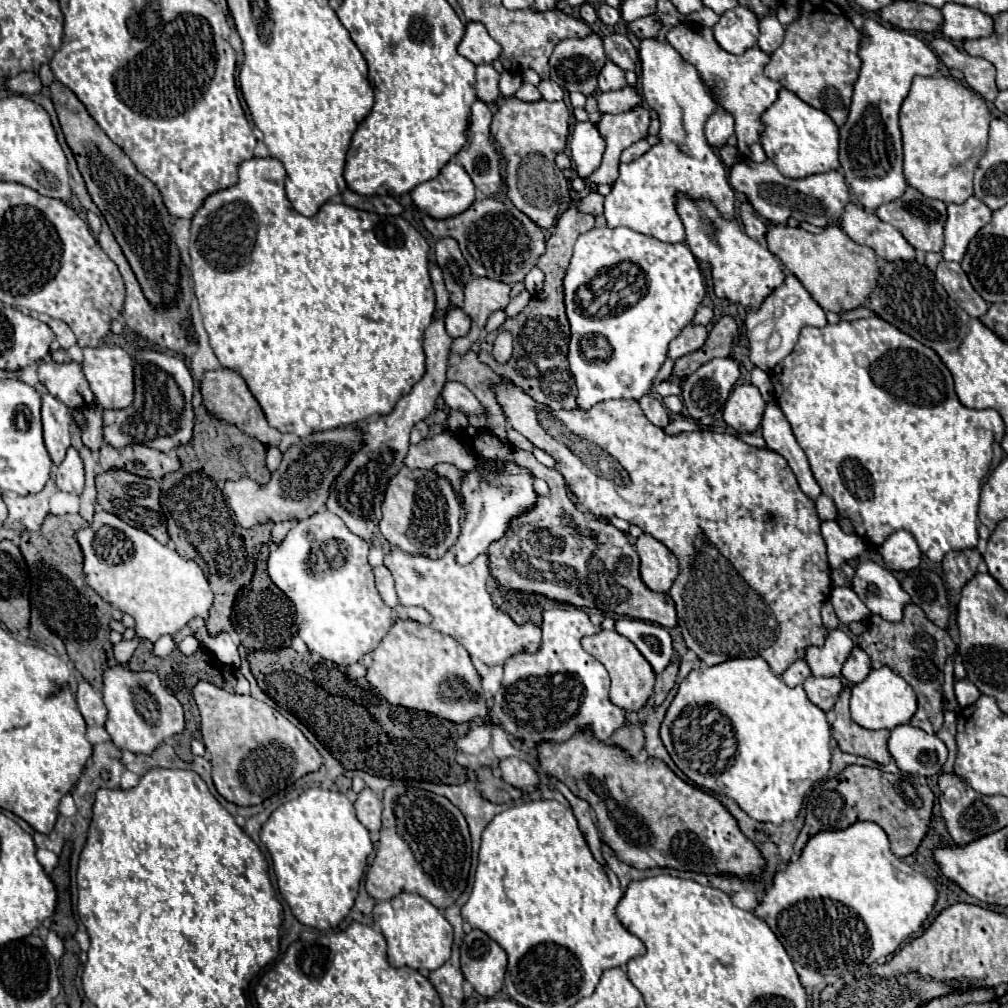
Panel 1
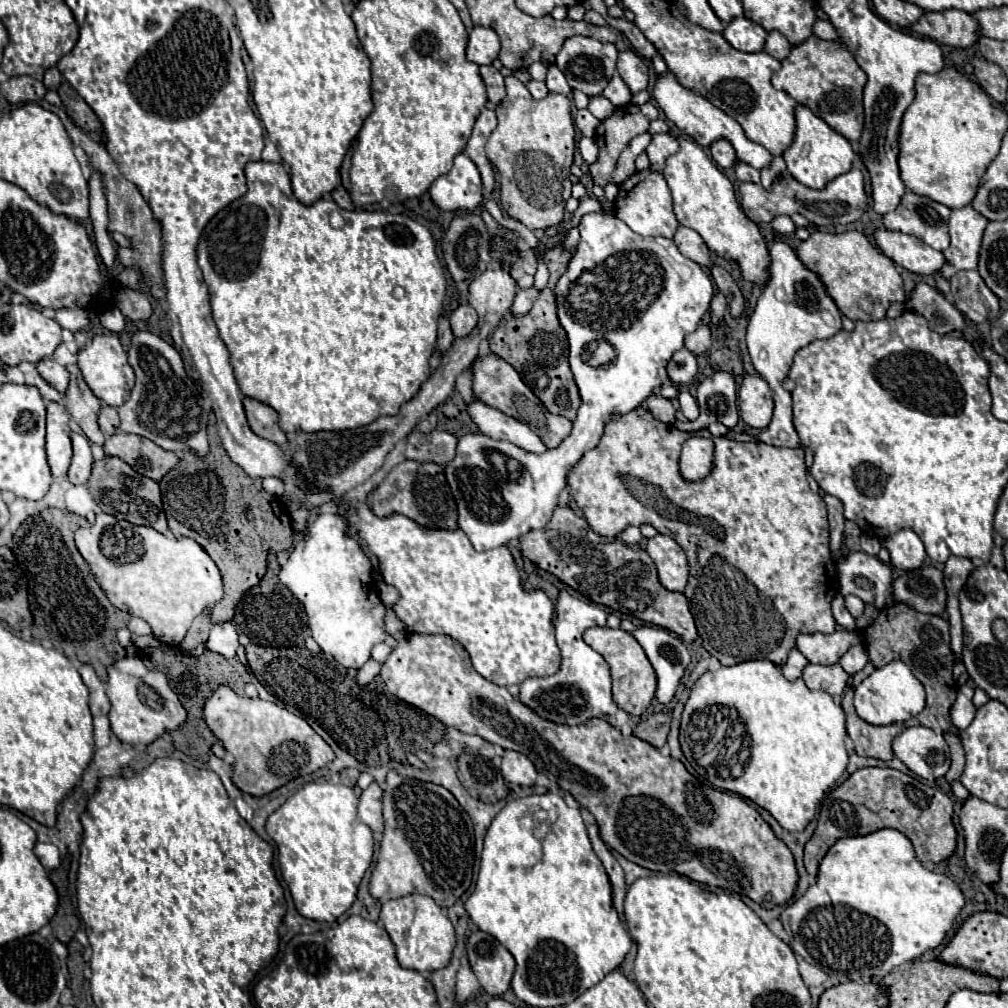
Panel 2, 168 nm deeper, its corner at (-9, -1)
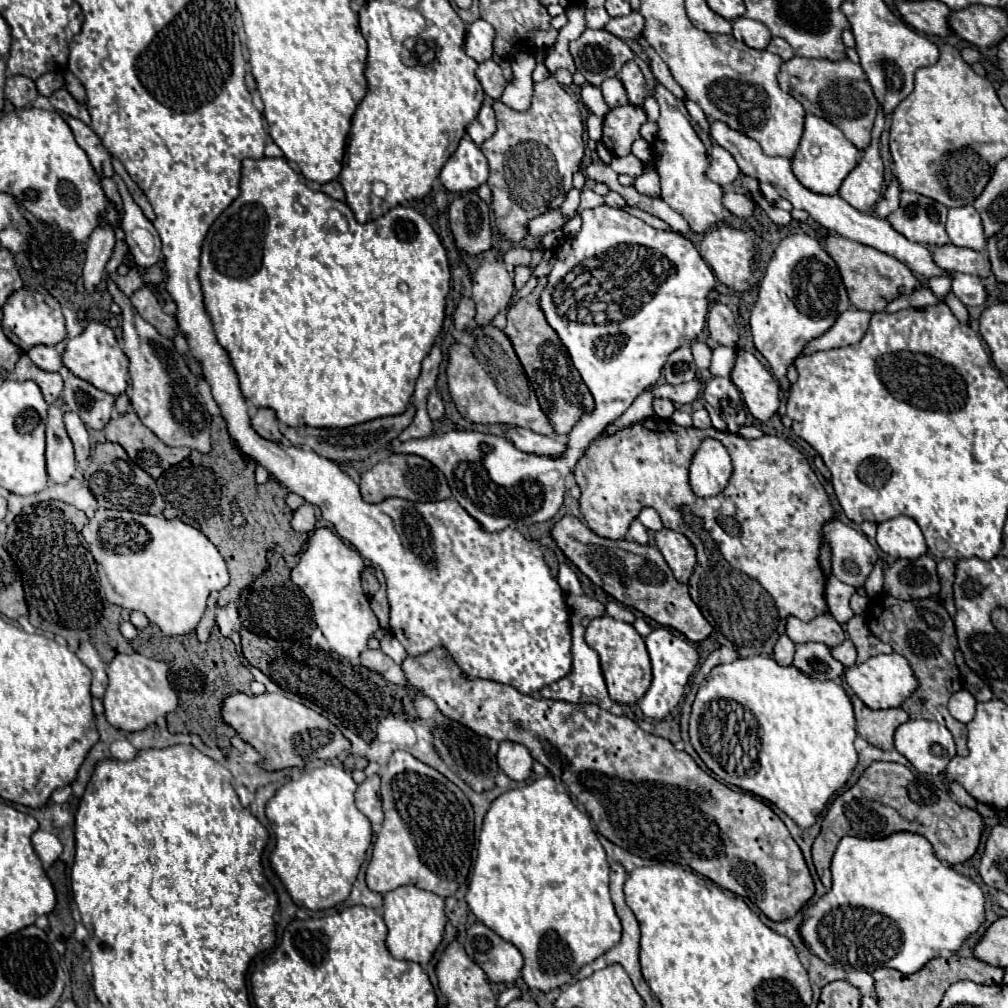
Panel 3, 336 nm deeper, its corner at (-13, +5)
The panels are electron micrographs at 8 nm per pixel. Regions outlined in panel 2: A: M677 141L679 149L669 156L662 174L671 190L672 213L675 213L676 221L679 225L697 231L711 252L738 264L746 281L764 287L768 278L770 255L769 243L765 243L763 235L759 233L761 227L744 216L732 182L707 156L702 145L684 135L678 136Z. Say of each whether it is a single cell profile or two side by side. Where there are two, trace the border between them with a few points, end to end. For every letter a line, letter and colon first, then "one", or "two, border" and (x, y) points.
A: one

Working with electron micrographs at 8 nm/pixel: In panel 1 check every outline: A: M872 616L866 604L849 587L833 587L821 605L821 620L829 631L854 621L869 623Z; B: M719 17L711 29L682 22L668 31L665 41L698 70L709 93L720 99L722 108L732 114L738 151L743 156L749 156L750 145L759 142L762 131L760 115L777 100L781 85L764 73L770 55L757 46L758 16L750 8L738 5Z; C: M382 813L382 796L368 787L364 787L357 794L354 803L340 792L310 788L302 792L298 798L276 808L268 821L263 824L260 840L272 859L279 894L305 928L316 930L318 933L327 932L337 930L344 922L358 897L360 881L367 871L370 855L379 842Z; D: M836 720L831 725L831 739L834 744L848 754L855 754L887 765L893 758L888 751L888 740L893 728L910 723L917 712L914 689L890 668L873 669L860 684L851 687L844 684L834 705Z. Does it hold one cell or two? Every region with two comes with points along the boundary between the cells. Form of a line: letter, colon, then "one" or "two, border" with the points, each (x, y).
A: two, border (828, 598), (833, 612), (840, 625)
B: two, border (711, 29), (715, 41), (731, 53), (739, 54), (748, 47), (756, 45)
C: two, border (353, 803), (357, 819), (368, 830), (369, 838), (375, 846)
D: two, border (851, 687), (848, 703), (851, 717), (868, 729), (888, 729), (890, 731)

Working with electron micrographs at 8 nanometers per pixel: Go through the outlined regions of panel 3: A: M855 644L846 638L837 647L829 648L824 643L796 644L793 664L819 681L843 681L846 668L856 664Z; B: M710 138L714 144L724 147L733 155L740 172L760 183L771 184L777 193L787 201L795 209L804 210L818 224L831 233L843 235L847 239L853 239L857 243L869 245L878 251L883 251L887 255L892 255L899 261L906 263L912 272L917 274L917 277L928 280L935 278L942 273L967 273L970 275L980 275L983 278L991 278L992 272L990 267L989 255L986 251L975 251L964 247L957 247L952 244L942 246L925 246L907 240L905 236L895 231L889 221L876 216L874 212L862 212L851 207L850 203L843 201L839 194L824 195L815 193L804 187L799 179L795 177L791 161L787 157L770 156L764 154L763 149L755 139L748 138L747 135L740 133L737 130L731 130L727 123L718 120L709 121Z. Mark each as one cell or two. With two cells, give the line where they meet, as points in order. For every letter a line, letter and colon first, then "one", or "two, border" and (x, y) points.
A: two, border (831, 648), (830, 652), (832, 655), (845, 668)
B: two, border (930, 246), (929, 249), (933, 261), (946, 271)

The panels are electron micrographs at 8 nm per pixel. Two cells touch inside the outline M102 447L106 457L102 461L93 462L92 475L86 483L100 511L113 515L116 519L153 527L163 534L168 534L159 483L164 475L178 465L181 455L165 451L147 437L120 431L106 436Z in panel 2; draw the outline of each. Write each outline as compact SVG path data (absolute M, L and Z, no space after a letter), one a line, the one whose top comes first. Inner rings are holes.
M120 431L106 436L102 447L106 456L123 459L136 473L158 483L178 465L181 458L181 455L165 451L147 437Z
M106 456L102 461L94 461L92 475L87 480L86 486L102 513L113 515L116 519L130 521L134 525L153 527L163 534L169 533L161 500L160 484L136 473L123 459Z

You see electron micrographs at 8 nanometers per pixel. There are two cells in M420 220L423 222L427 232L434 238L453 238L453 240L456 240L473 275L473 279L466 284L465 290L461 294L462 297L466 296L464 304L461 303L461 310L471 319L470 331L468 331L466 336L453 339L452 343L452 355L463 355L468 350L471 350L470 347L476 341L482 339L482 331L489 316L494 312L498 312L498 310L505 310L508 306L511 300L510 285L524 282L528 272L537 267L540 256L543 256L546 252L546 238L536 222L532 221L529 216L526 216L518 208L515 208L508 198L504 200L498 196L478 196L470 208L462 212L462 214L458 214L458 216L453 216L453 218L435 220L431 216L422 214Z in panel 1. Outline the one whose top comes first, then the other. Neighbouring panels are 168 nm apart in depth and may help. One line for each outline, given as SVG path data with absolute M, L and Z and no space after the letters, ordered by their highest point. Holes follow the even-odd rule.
M478 196L470 208L458 216L435 220L422 214L420 220L434 238L456 240L473 277L484 277L508 285L524 282L528 272L537 267L540 256L546 252L546 238L540 226L515 208L508 198Z
M473 277L466 284L461 294L466 296L461 310L471 319L471 327L466 336L453 339L452 355L466 354L476 341L482 339L486 321L492 313L505 310L511 300L510 292L510 285L484 277Z

